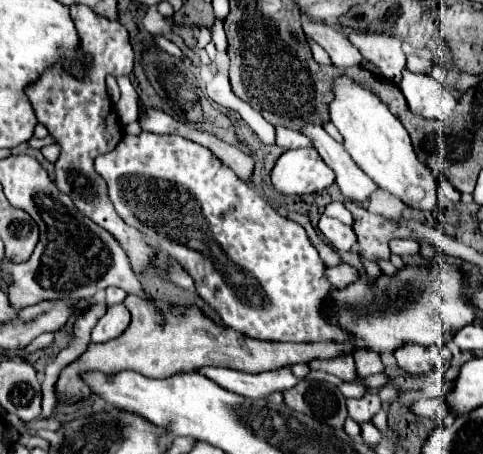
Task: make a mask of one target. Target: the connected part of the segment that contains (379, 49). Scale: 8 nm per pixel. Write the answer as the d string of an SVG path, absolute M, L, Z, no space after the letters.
M352 33L349 39L369 62L378 67L382 76L394 85L400 85L400 77L406 67L406 55L400 42L367 33Z

